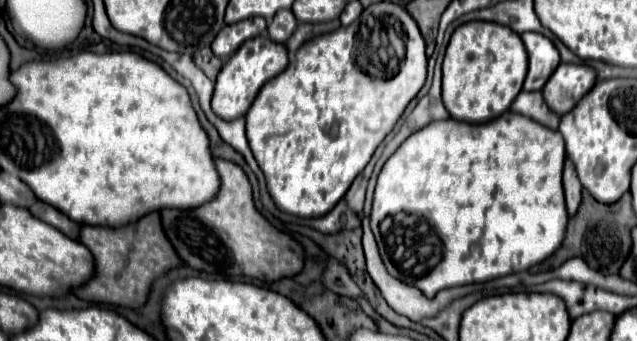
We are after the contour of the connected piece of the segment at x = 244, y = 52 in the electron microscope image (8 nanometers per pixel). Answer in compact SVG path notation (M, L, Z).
M266 36L246 40L238 48L238 52L234 52L230 56L230 60L222 66L222 70L218 74L216 90L214 90L214 98L212 98L214 112L224 120L236 120L236 118L244 116L246 110L250 108L250 104L254 102L258 90L268 80L278 76L286 66L288 66L288 50L284 44L278 44Z

